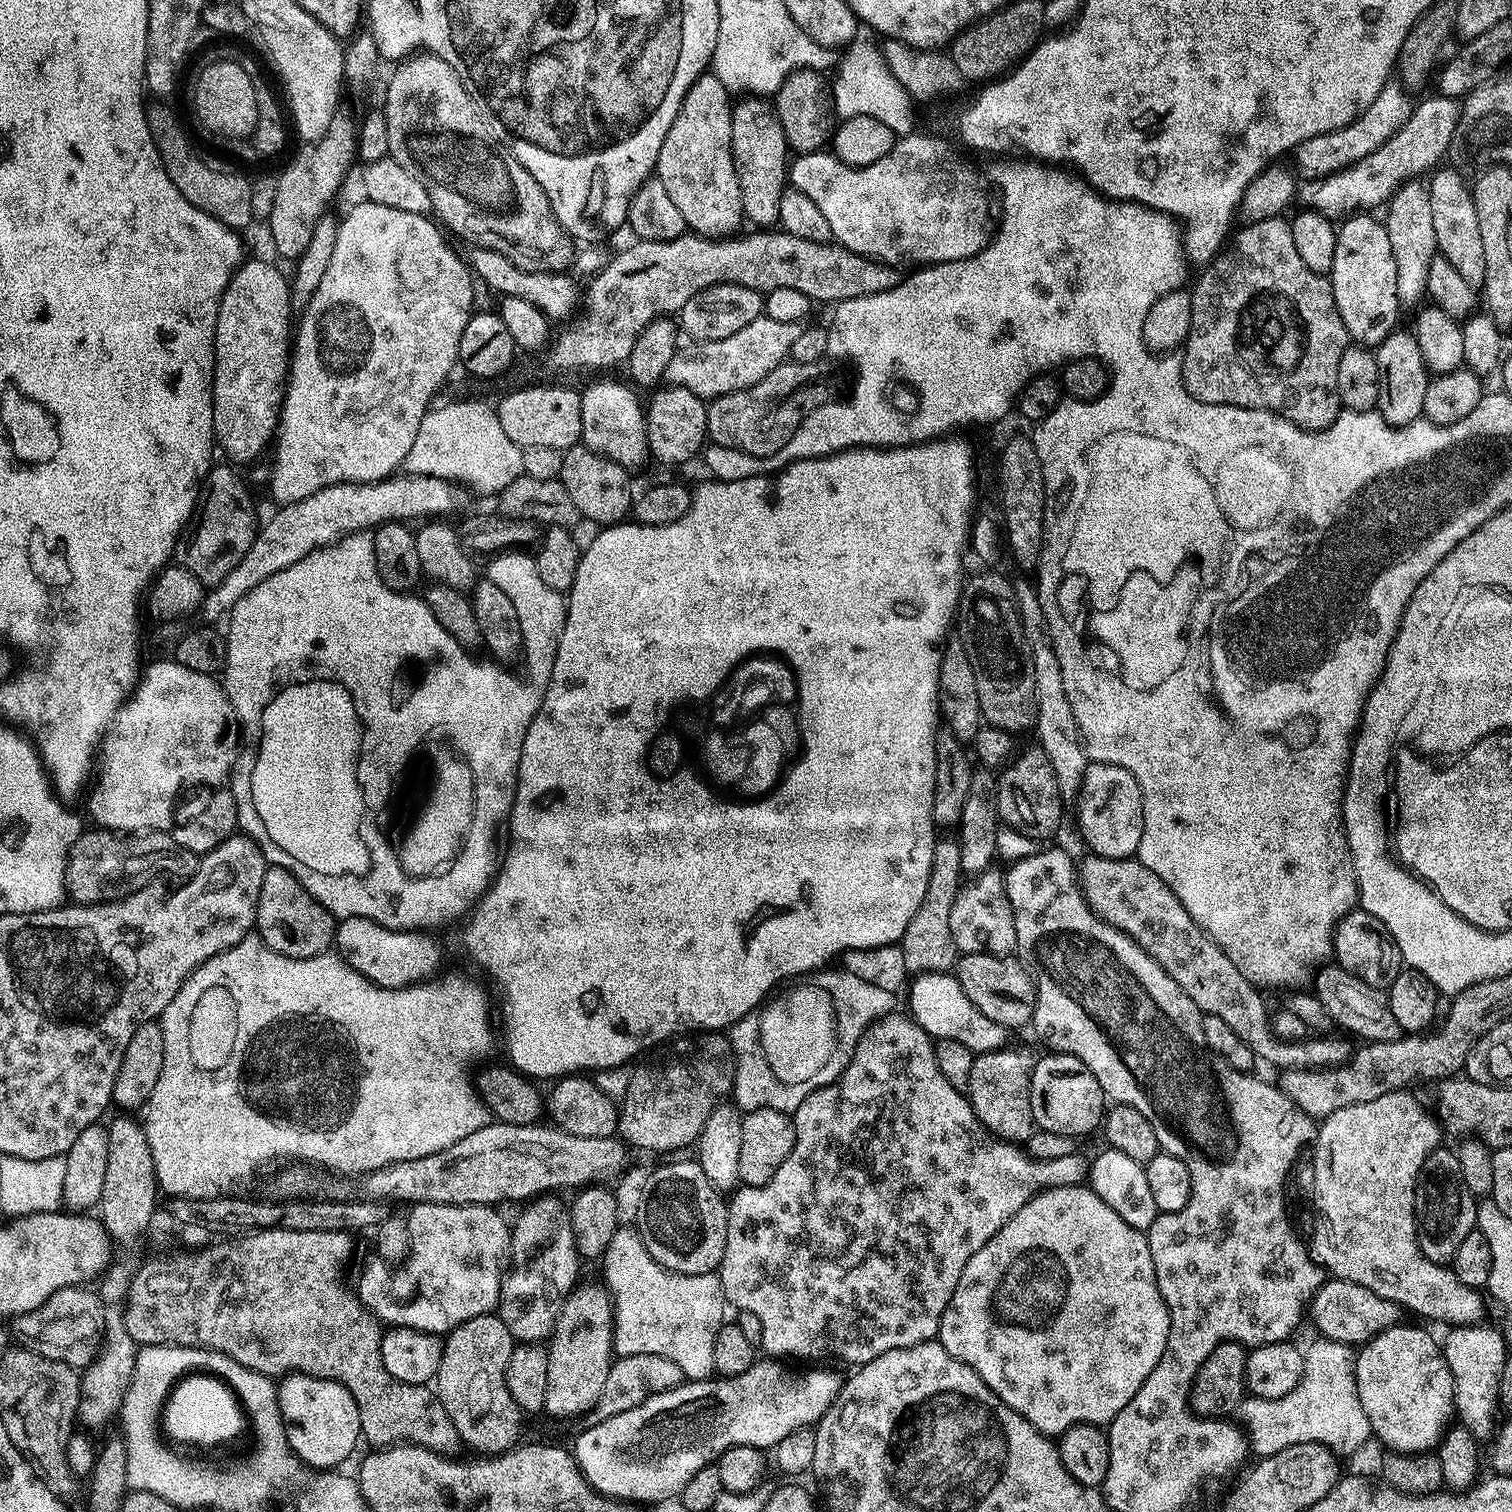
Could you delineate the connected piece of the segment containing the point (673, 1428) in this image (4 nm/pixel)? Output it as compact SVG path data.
M760 1358L750 1366L750 1370L737 1376L689 1380L679 1384L676 1388L666 1390L662 1394L654 1394L650 1398L646 1398L646 1402L642 1402L642 1406L634 1406L634 1410L622 1410L622 1414L614 1414L605 1420L597 1419L596 1424L590 1425L576 1440L576 1448L574 1447L576 1463L580 1465L592 1488L613 1500L641 1502L640 1500L668 1500L671 1496L672 1499L679 1497L680 1491L686 1486L686 1482L690 1482L690 1478L694 1478L694 1474L698 1474L698 1470L715 1465L726 1450L730 1450L734 1446L754 1446L761 1450L771 1450L775 1448L778 1442L782 1442L782 1438L786 1438L786 1434L794 1434L794 1430L799 1428L812 1428L826 1414L826 1410L835 1402L836 1395L840 1392L842 1376L836 1372L831 1372L828 1368L816 1368L820 1366L809 1367L812 1368L809 1372L795 1372L794 1369L787 1368L784 1364L787 1363L776 1358Z

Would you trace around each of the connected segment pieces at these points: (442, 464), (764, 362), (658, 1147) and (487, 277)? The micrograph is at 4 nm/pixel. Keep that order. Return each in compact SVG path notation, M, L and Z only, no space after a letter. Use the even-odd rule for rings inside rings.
M460 400L457 404L435 408L424 413L422 426L418 426L418 438L414 438L414 446L410 446L410 454L404 459L403 467L411 475L451 480L465 489L473 488L480 496L492 497L510 486L514 478L524 475L524 450L506 438L506 430L502 430L502 422L498 422L491 403Z
M762 314L754 318L750 326L742 326L738 334L730 334L730 338L692 342L689 348L677 347L674 358L670 358L670 366L666 366L663 379L671 387L690 390L690 394L700 396L706 402L746 390L769 379L777 366L789 359L790 346L794 346L804 327L801 322L774 322L774 318Z
M720 1030L681 1034L651 1049L640 1062L637 1068L631 1069L630 1086L619 1105L619 1139L631 1147L633 1144L656 1154L679 1152L686 1149L687 1144L695 1145L702 1134L702 1126L706 1126L706 1118L710 1118L717 1104L727 1097L724 1096L727 1092L729 1095L733 1091L736 1083L736 1055L732 1053L731 1039Z
M473 247L471 267L475 277L480 279L488 286L492 292L500 292L501 297L520 298L525 302L530 302L545 313L549 321L556 320L571 321L572 315L576 312L576 307L581 307L582 292L576 289L576 284L571 280L571 275L562 272L524 272L510 258L498 254L494 250Z

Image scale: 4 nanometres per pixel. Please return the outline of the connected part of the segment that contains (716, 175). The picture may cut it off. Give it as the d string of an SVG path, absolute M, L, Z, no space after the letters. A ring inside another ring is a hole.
M715 74L701 75L680 103L654 169L655 179L666 186L685 225L697 236L728 238L741 231L742 190L732 161L733 105L728 99L728 88Z

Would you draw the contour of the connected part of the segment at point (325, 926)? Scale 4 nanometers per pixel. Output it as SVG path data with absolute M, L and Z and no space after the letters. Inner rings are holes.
M268 867L262 878L262 894L258 898L254 928L270 950L299 960L321 957L333 947L337 923L336 917L306 891L302 882L290 874L290 870Z

